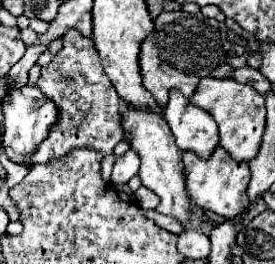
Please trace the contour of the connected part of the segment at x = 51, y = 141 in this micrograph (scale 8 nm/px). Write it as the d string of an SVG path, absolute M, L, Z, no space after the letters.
M67 28L61 40L63 48L41 68L41 78L37 82L37 88L59 108L59 120L51 126L43 144L27 156L27 166L63 158L75 148L95 148L97 152L103 152L103 156L109 156L113 154L115 144L123 140L123 130L119 126L121 100L99 64L95 42L73 28Z

